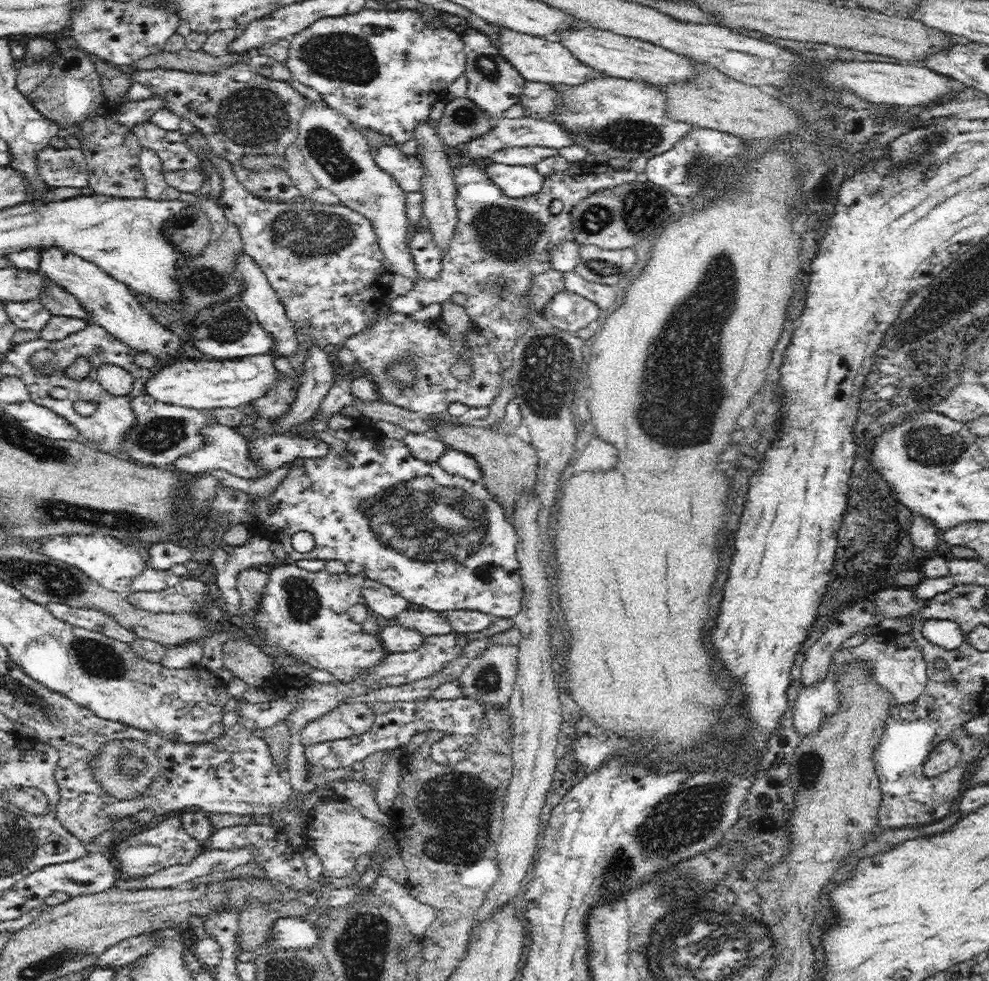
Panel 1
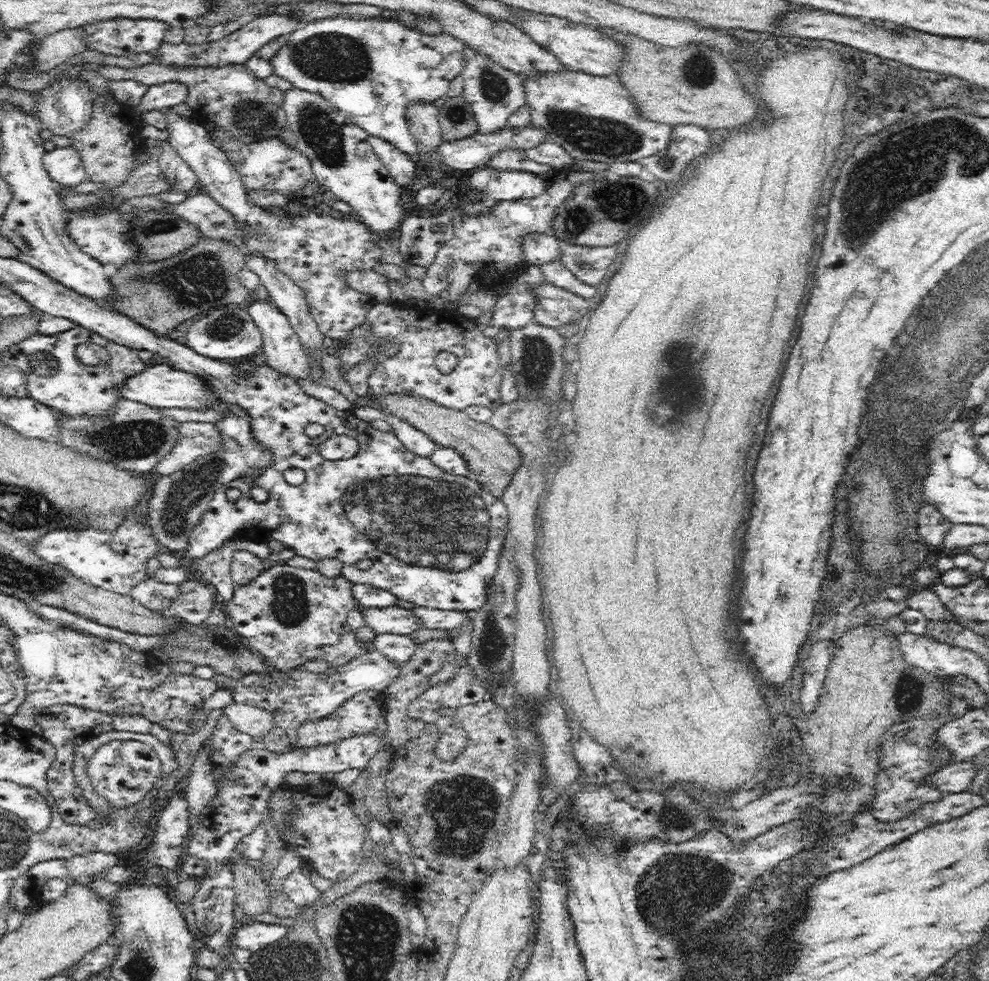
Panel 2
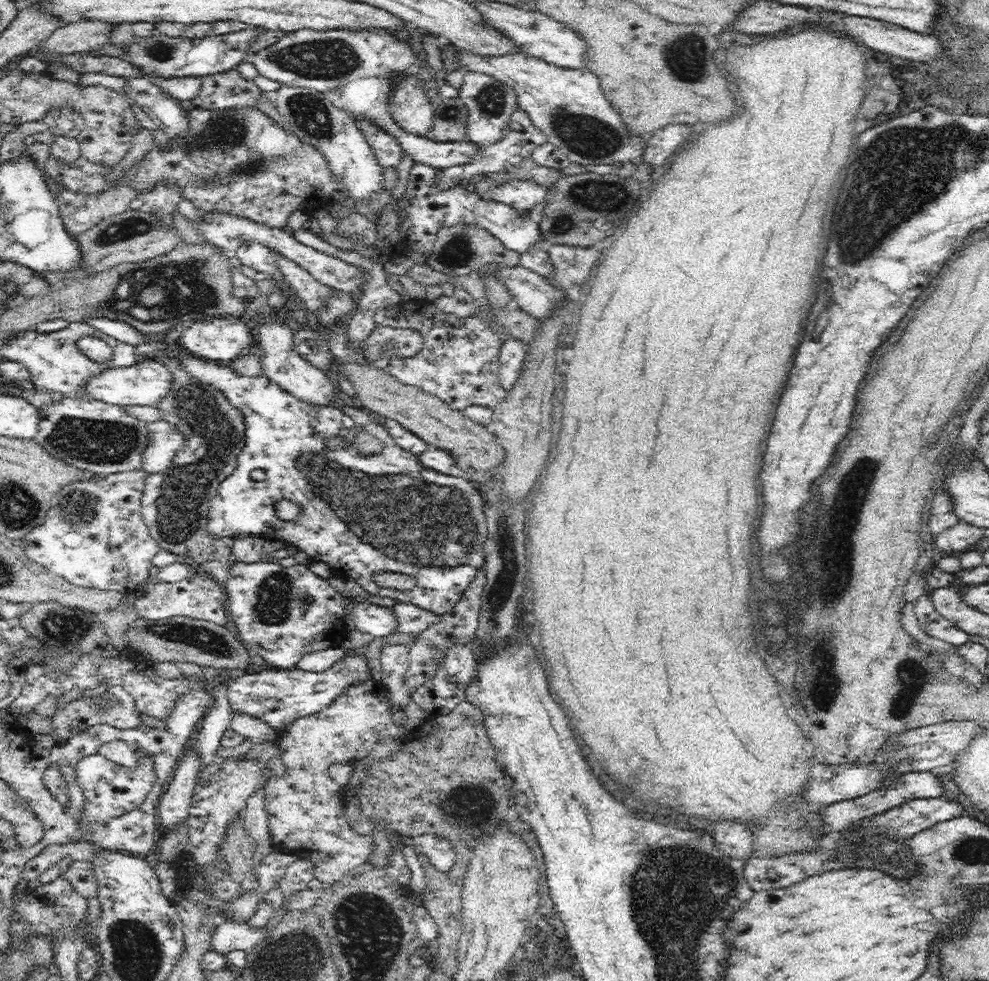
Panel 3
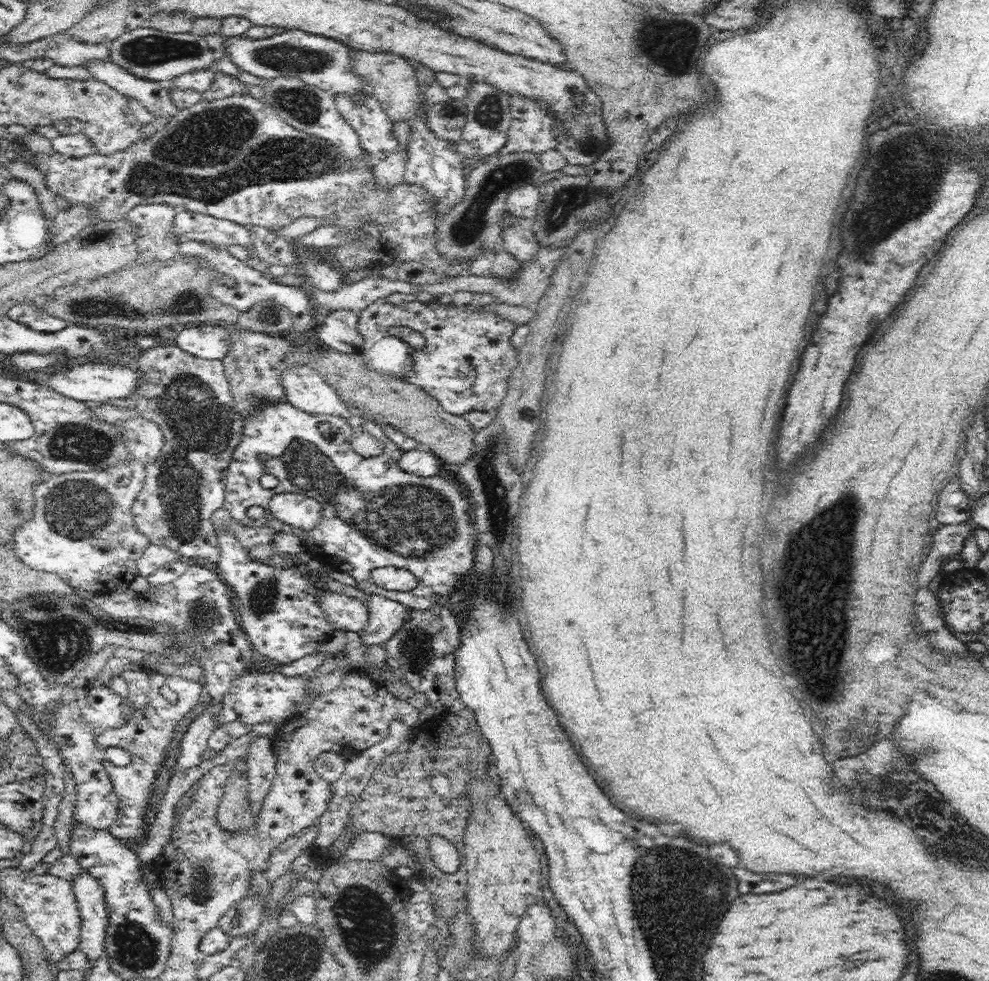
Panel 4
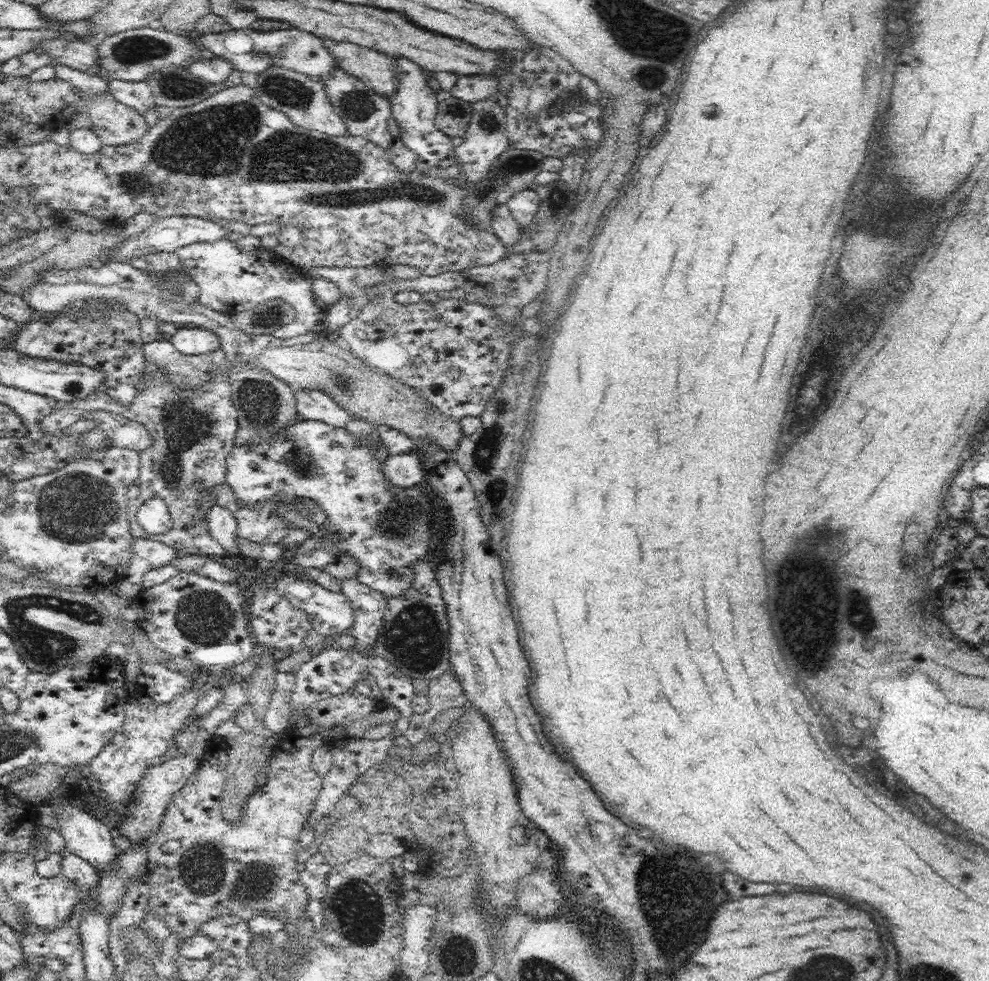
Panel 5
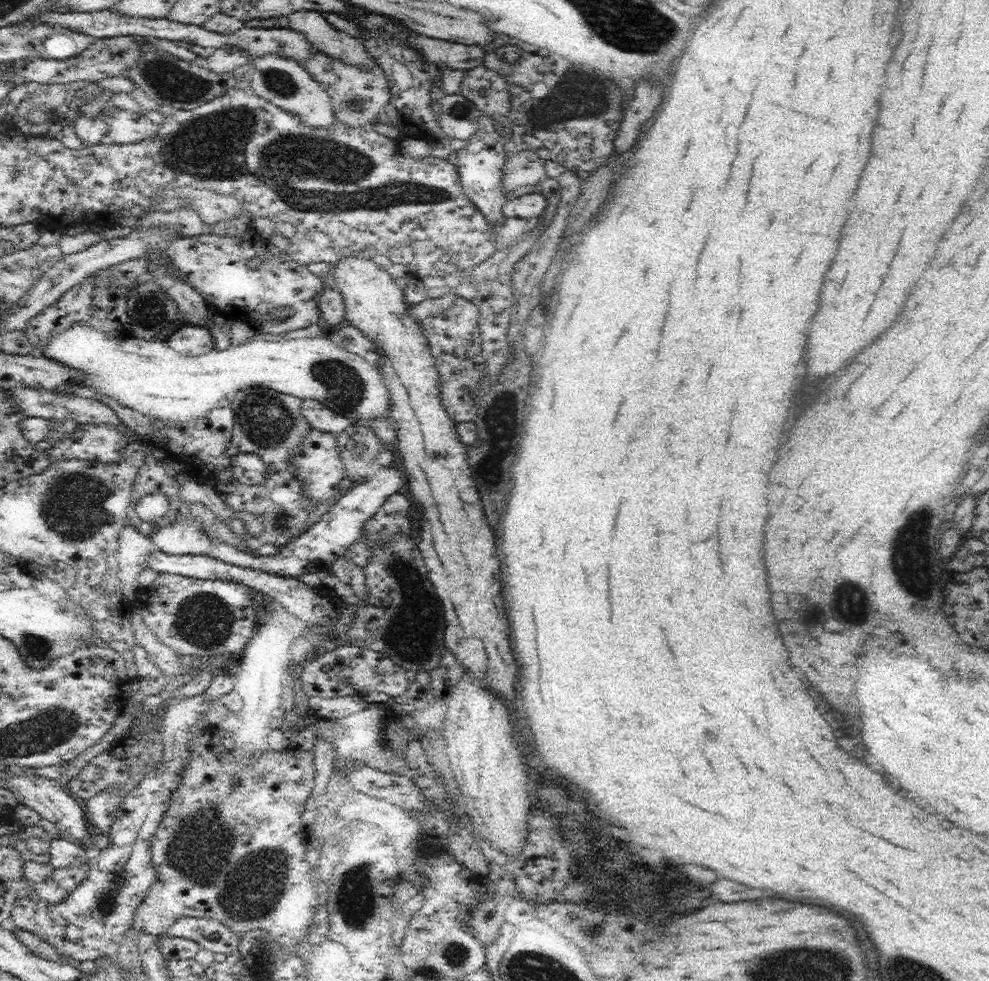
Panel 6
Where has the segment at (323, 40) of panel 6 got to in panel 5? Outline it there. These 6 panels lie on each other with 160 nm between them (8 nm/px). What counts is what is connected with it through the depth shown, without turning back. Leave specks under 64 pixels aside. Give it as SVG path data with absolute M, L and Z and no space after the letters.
M325 39L328 53L348 74L358 77L372 90L395 99L393 58L372 48Z

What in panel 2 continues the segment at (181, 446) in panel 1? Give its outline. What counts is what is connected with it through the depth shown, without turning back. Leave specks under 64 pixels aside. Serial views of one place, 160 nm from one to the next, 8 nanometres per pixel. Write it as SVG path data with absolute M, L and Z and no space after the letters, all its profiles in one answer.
M123 399L118 400L114 404L114 412L108 412L108 414L102 414L102 416L89 416L89 414L65 414L60 410L53 409L54 417L56 418L56 427L58 427L58 436L54 437L54 440L50 438L50 442L57 442L59 446L64 446L66 449L74 452L74 455L80 457L88 457L94 461L101 461L102 463L108 463L112 467L128 472L130 474L153 474L153 469L158 460L162 460L162 456L166 456L172 446L177 441L178 431L176 421L162 419L156 415L158 409L154 407L148 407L132 401L126 401Z

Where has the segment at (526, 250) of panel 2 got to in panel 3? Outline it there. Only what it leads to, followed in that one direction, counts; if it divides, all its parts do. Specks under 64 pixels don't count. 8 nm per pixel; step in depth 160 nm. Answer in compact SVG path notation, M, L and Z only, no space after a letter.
M416 161L408 173L405 193L408 199L408 222L404 227L408 229L408 239L414 245L414 249L430 254L438 229L456 223L480 223L496 235L508 249L517 253L524 252L540 240L537 217L523 214L522 211L503 202L482 202L478 193L470 192L459 183L452 185L452 188L439 190L440 172L441 168Z

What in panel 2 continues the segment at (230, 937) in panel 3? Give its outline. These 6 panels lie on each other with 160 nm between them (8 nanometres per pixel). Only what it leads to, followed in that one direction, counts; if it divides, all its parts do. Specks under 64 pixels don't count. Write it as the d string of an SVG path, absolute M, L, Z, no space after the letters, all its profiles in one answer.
M245 921L245 925L235 928L232 932L231 946L233 949L258 952L262 948L282 940L288 927L278 924L266 924L260 921Z

